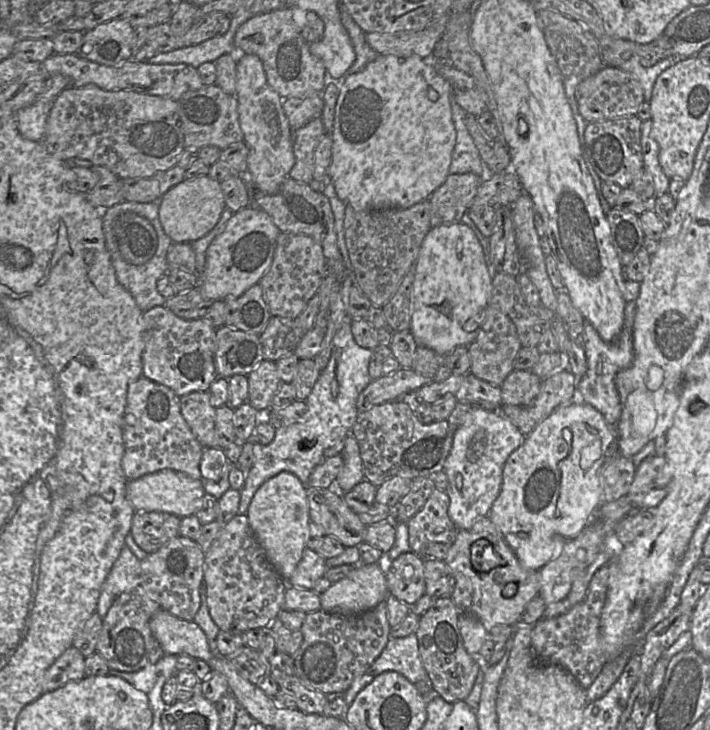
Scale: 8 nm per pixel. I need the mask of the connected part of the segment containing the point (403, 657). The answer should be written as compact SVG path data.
M416 633L401 638L390 636L379 657L343 693L346 704L350 706L366 685L386 671L398 672L413 684L428 680L429 676L421 660Z

